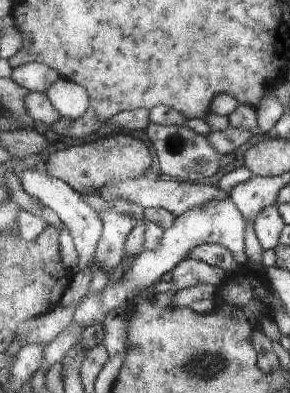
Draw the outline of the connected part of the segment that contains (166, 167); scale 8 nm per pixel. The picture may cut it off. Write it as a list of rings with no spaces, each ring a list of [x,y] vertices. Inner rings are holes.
[[[151,123],[145,131],[155,149],[162,174],[185,182],[202,182],[218,174],[222,154],[214,150],[206,135],[198,134],[187,126],[164,126]]]

